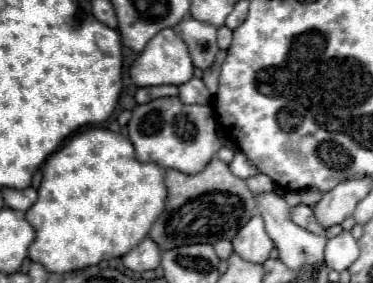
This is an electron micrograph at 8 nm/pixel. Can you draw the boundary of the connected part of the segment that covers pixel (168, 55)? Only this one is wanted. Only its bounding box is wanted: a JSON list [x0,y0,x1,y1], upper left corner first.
[131,29,193,87]

